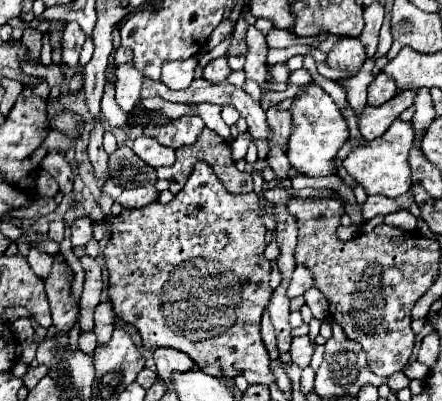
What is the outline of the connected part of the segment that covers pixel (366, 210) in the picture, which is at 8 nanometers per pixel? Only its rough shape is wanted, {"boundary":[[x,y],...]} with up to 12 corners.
{"boundary":[[367,196],[361,210],[365,220],[395,212],[395,200]]}

